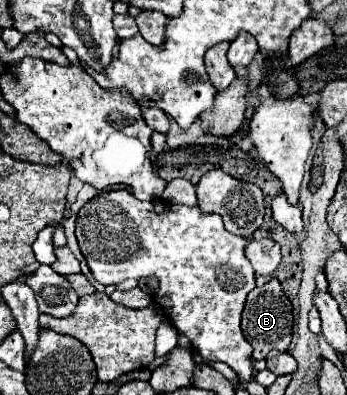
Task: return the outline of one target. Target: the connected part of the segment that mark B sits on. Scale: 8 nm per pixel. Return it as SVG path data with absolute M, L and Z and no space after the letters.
M271 278L267 284L251 290L251 294L247 296L247 302L245 302L241 328L243 328L243 336L253 346L255 360L265 360L267 352L273 348L279 352L289 350L291 330L293 330L293 306L291 306L289 298L285 296L285 292L281 290L281 284L277 278Z

